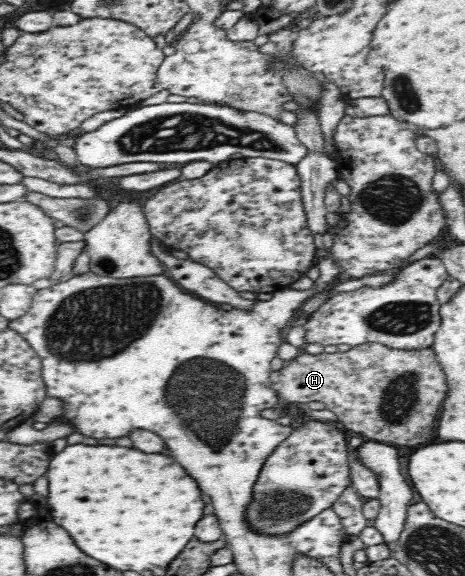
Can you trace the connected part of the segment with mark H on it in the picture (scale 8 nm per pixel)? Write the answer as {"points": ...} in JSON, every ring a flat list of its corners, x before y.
{"points":[[366,343,346,352,311,355,299,352,269,376,270,387,286,402,307,403,331,410,344,426,366,440,398,446,416,446,436,434,436,422,448,396,448,382,432,348,396,350,380,343]]}

